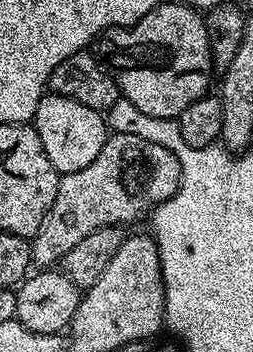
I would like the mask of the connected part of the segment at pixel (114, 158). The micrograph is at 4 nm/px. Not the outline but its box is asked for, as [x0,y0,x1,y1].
[31,132,181,268]

